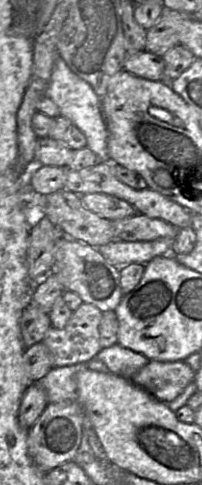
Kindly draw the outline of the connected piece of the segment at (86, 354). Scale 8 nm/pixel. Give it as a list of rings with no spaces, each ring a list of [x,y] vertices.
[[[83,302],[66,326],[57,329],[51,326],[42,342],[49,349],[53,367],[87,363],[100,352],[99,326],[103,312],[96,306]]]

